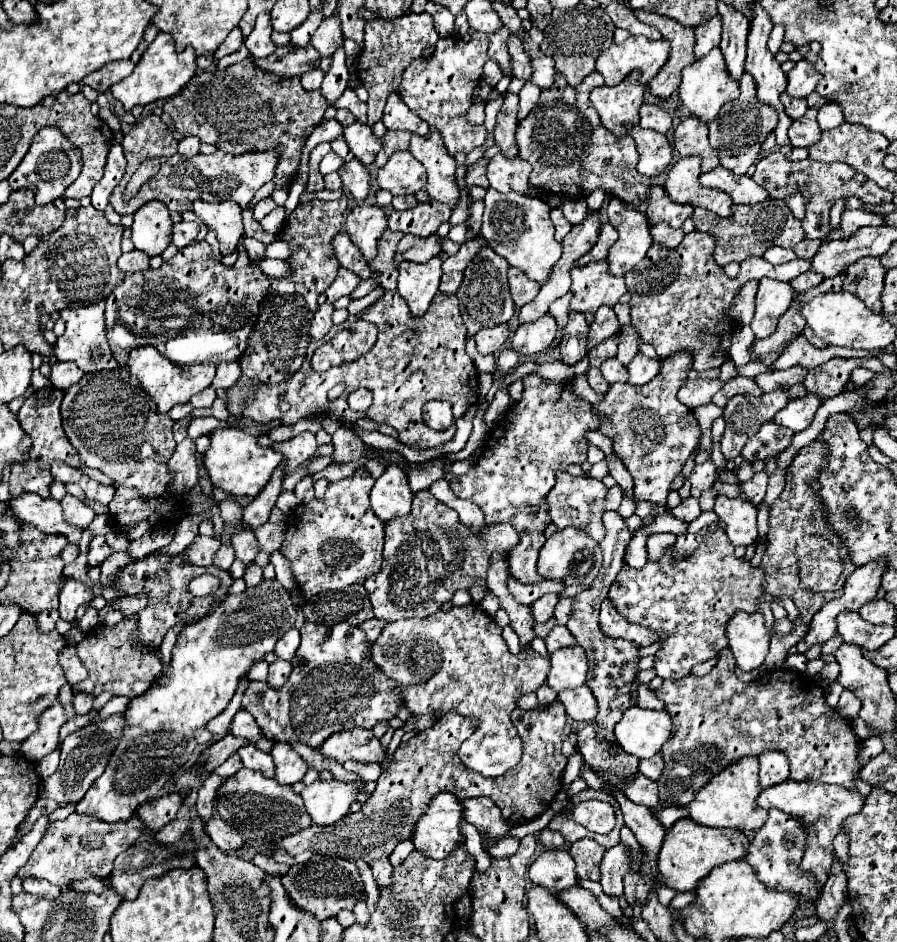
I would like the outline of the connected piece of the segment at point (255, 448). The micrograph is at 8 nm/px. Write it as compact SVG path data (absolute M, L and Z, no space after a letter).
M216 428L210 432L210 448L204 452L204 464L212 484L232 496L256 496L268 484L274 468L280 462L282 454L274 452L272 448L258 446L256 436L236 428Z

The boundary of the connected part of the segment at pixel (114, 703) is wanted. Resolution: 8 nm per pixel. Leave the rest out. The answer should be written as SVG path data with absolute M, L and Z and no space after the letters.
M114 696L102 710L100 710L100 714L96 716L96 720L100 720L100 718L106 718L106 716L110 716L110 714L122 714L122 712L126 712L126 708L130 706L130 702L132 702L132 698L126 698L126 696Z

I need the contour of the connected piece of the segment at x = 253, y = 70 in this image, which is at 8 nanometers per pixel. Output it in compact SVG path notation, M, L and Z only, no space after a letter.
M246 58L240 64L226 70L208 68L198 70L190 82L162 106L174 120L176 132L182 136L196 134L200 142L214 144L222 152L246 154L246 152L276 152L278 166L274 184L278 190L290 190L296 176L300 152L306 138L322 122L328 108L320 90L308 92L302 88L300 78L278 78L264 72Z

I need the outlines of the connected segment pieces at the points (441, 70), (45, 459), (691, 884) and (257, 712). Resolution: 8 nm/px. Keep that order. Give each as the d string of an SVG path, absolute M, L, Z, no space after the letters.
M480 32L472 34L468 42L458 36L440 38L432 58L414 58L402 74L400 82L402 100L422 120L438 128L450 156L456 156L460 150L468 154L474 148L482 146L482 142L486 140L486 128L468 122L468 108L474 104L472 94L480 82L482 66L488 60L486 50L488 38Z
M52 386L44 388L44 390L36 390L26 398L24 406L16 414L22 430L32 438L32 448L30 448L26 462L12 464L12 474L10 474L10 494L12 496L18 496L20 492L36 492L42 498L46 498L46 492L52 484L50 466L54 460L62 460L68 466L76 466L76 468L82 466L78 452L72 448L72 444L68 444L68 438L62 430L62 416L60 416L62 394L64 394L62 390L52 388Z
M680 818L664 836L664 844L658 856L658 868L662 882L676 890L696 890L698 882L708 876L708 870L724 862L742 860L748 854L748 836L736 828L708 828L696 824L692 818Z
M306 622L300 629L300 634L300 648L292 658L294 668L288 682L278 690L272 690L266 682L250 682L242 698L242 708L256 718L266 738L274 738L276 742L286 744L302 742L306 746L318 748L334 732L350 730L354 726L374 728L376 722L396 716L396 710L402 704L400 688L396 688L396 682L384 676L384 672L380 672L380 668L372 662L370 646L366 644L366 636L364 632L360 632L360 628L344 622L332 627Z

